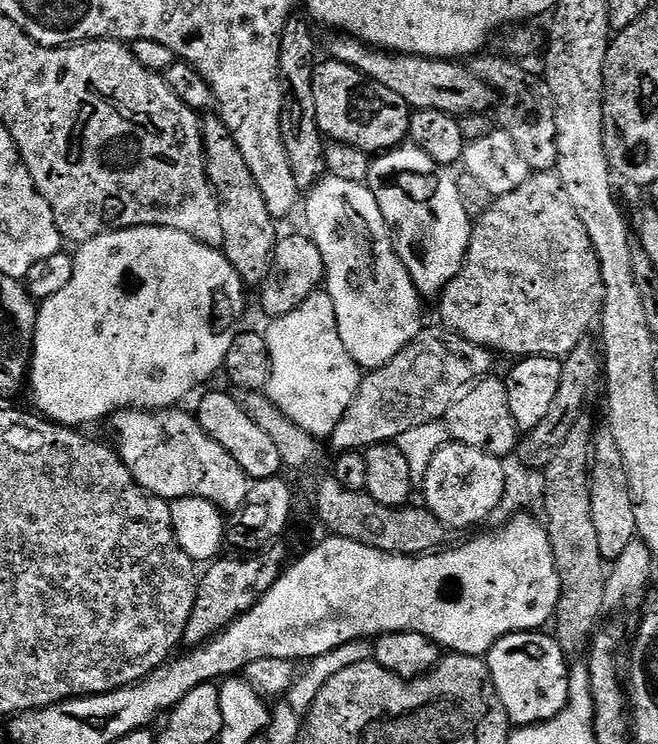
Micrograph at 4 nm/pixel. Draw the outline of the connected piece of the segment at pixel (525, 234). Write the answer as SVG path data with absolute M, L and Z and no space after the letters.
M555 171L537 172L529 175L518 190L510 190L510 194L502 194L493 199L492 205L486 210L486 214L475 217L472 225L472 237L468 243L468 253L464 259L462 270L438 297L440 303L439 323L450 332L457 332L462 338L474 342L478 346L487 348L493 353L505 352L511 358L523 358L526 356L555 356L563 358L578 346L580 340L589 335L588 327L597 323L600 310L604 306L604 283L602 282L602 270L598 266L598 258L594 254L594 246L590 242L590 234L586 234L586 226L582 226L582 218L578 218L578 210L574 210L573 203L562 186L559 175Z

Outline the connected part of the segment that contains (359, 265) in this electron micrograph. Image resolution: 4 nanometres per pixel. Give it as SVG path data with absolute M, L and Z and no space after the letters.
M325 175L307 193L302 212L303 208L304 216L308 219L307 231L318 250L322 250L322 258L326 261L326 291L333 299L338 334L341 335L343 345L361 370L386 366L386 362L390 362L394 354L398 354L406 345L414 342L414 338L418 338L426 320L423 310L420 309L421 294L414 286L406 266L398 258L394 233L386 218L382 218L382 210L374 194L367 183L345 182L343 178Z

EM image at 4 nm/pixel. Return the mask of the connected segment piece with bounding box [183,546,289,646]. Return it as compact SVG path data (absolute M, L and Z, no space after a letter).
M273 546L264 552L248 554L243 558L236 554L232 554L229 560L216 558L203 569L196 586L194 610L190 614L190 622L186 622L183 638L185 645L199 646L213 640L223 628L231 626L264 597L266 590L278 582L289 559L287 550L280 547Z

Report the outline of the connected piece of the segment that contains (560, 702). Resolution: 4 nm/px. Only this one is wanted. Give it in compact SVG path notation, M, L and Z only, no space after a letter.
M547 631L515 632L506 634L487 654L488 669L498 690L498 699L512 726L545 724L566 706L568 701L569 661L560 649L555 635Z

